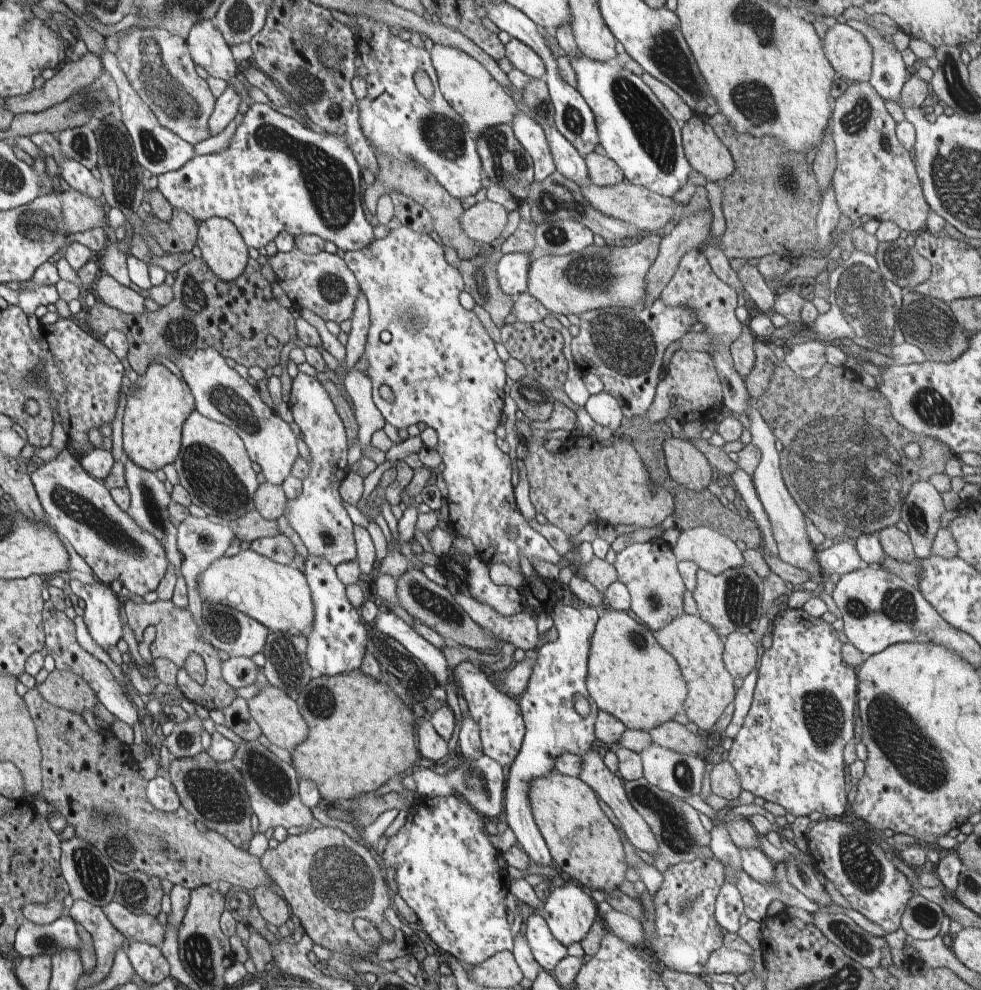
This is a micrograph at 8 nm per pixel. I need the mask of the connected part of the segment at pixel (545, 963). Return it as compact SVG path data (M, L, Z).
M538 912L524 920L523 930L536 962L552 973L556 965L568 955L567 946L552 934L546 919Z

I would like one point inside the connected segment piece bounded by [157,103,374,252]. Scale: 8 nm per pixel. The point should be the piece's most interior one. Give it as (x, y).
(276, 175)

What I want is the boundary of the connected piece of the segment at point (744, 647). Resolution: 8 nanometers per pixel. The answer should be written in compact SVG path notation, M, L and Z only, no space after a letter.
M733 632L723 638L725 646L723 652L723 663L727 671L734 677L745 679L756 669L758 652L752 637L741 632Z

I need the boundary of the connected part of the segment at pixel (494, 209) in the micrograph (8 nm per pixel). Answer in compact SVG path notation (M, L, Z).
M480 196L476 205L461 214L461 227L466 236L488 248L502 234L508 213L504 205Z

